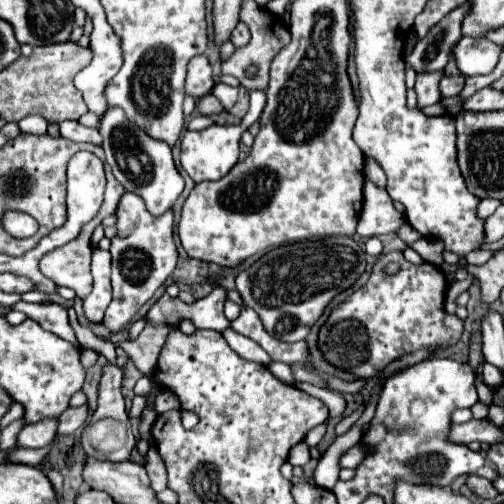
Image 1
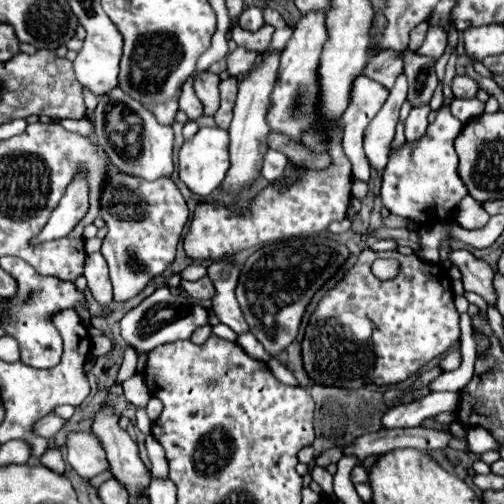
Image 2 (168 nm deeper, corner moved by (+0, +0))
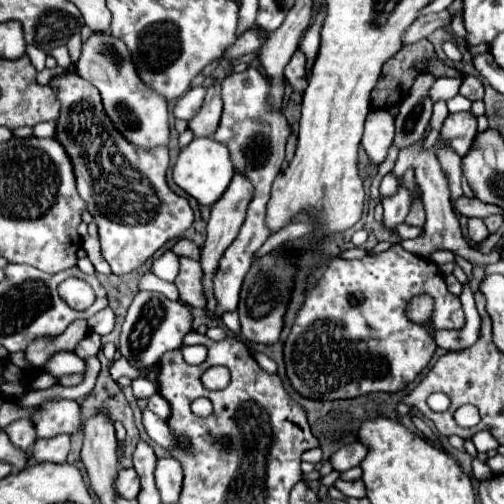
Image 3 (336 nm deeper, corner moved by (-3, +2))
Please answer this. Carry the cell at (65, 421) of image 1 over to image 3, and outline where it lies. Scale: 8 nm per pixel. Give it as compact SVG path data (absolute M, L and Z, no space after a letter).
M17 419L13 423L9 423L7 427L3 427L1 431L7 433L9 441L19 447L21 451L29 451L29 447L33 447L35 443L35 427L31 425L29 419Z

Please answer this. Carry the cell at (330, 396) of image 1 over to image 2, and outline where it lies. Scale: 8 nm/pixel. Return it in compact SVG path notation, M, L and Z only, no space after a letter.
M274 359L274 361L268 361L268 367L270 367L270 371L274 373L274 377L276 377L278 381L284 381L286 385L298 385L298 381L294 379L294 375L292 375L282 363L278 363L276 359Z

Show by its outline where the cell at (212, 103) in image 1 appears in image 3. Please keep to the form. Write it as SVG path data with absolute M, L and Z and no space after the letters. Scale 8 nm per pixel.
M193 87L193 89L189 89L189 91L177 101L177 105L175 105L175 109L173 109L173 115L175 115L177 119L189 121L189 119L201 109L203 99L205 99L205 89L203 89L203 87Z

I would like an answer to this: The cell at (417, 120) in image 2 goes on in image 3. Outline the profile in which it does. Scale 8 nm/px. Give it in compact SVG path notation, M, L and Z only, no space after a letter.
M411 145L411 149L403 149L399 151L399 157L395 161L395 165L392 172L398 179L402 178L410 166L415 169L415 175L417 175L417 183L421 187L421 193L423 193L423 203L425 203L425 213L427 213L427 221L425 221L425 227L423 227L423 235L419 235L417 239L408 239L401 241L401 247L407 249L409 253L415 253L419 257L429 257L431 253L439 251L439 249L449 249L453 253L459 253L463 255L467 261L471 263L479 263L479 265L489 265L489 263L495 263L497 259L501 258L501 254L498 251L493 251L489 255L483 255L481 251L473 249L467 239L461 235L461 227L459 227L459 219L457 215L453 213L451 209L451 201L449 201L449 185L447 185L447 177L437 161L437 155L433 151L425 151L419 145Z

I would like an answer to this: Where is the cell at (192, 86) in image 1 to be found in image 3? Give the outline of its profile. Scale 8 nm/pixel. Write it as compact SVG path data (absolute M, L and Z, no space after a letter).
M213 83L207 89L201 111L189 121L187 127L193 131L193 137L211 137L217 131L219 119L221 119L221 85Z

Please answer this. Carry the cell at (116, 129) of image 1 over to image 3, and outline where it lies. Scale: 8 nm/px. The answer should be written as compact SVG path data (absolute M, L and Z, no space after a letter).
M91 33L83 43L81 57L77 61L77 73L91 81L103 99L103 107L111 117L113 125L135 145L155 147L167 145L169 141L169 115L167 115L167 101L149 85L143 83L139 77L135 63L131 59L131 51L127 45L107 33Z

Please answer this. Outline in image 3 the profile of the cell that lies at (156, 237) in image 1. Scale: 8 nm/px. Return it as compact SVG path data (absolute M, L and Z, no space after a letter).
M67 69L63 75L53 77L49 81L49 87L55 89L57 99L61 103L55 139L63 145L65 153L69 155L73 173L75 173L77 193L87 203L87 211L95 217L95 223L99 227L99 241L101 241L103 257L111 265L111 271L117 275L135 271L165 241L179 239L193 223L193 211L189 207L189 201L175 195L165 181L165 171L169 167L167 147L161 145L161 147L153 147L153 149L143 149L143 147L131 145L107 117L107 113L101 105L99 91L89 81L81 79L73 69Z

